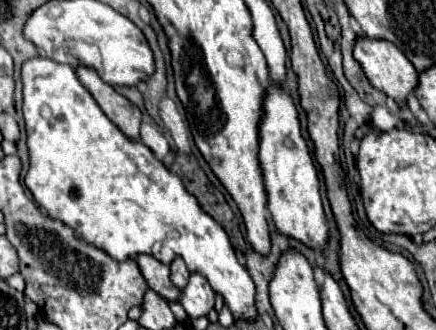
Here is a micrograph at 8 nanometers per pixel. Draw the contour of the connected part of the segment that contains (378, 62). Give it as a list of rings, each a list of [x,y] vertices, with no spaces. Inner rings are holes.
[[[357,36],[355,38],[355,48],[353,48],[353,58],[361,64],[365,76],[369,82],[377,88],[383,90],[387,96],[391,96],[397,104],[405,104],[407,94],[415,90],[419,74],[413,68],[413,64],[407,60],[407,56],[389,40],[377,40],[377,38],[367,38],[367,36]]]

